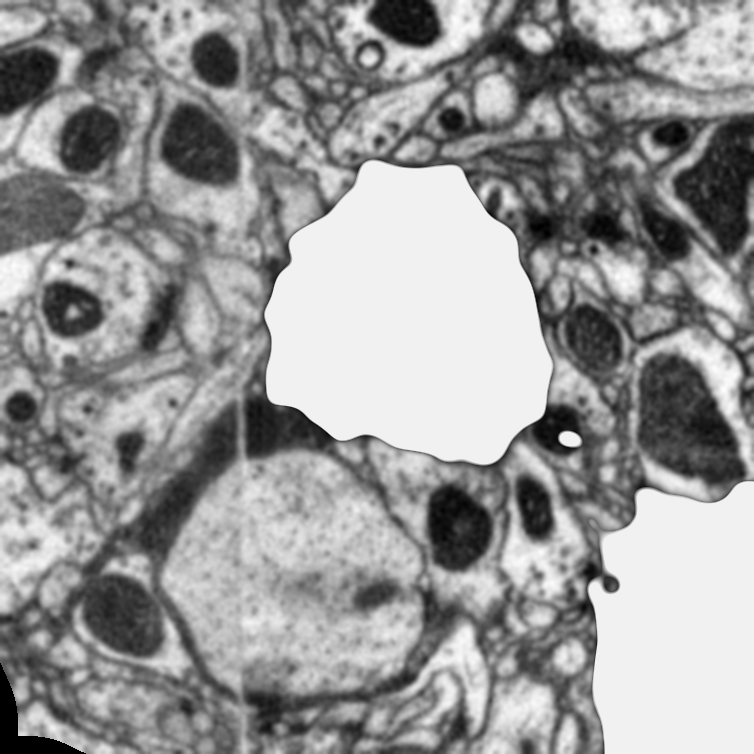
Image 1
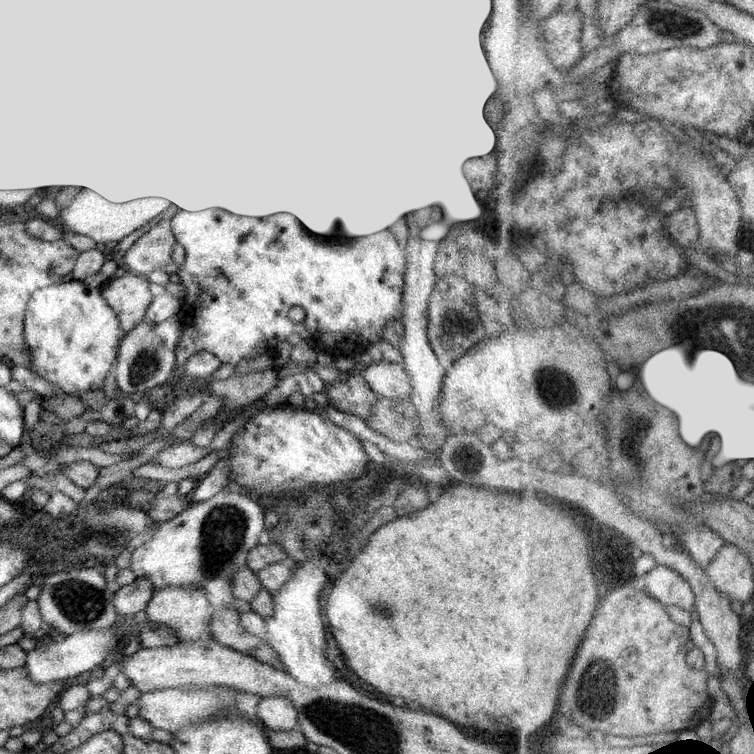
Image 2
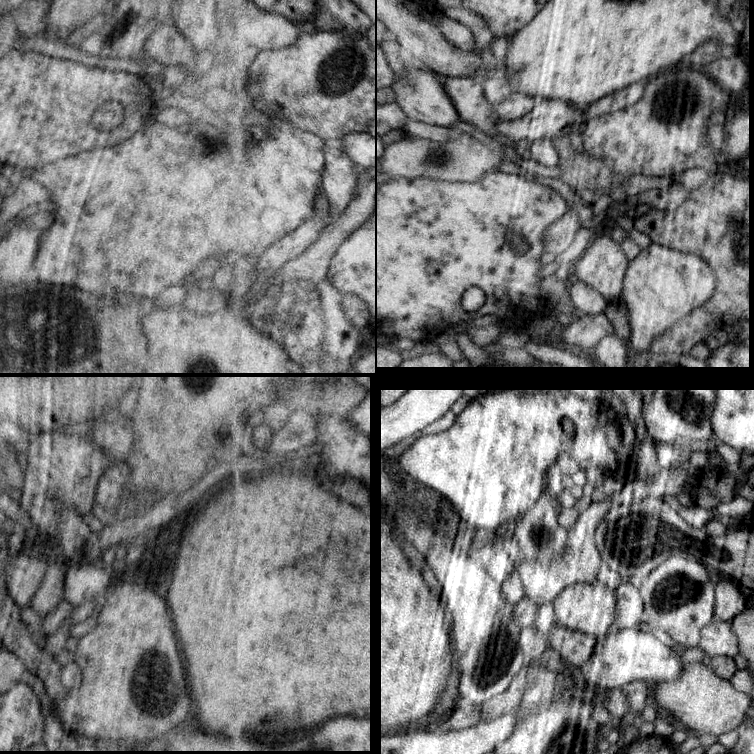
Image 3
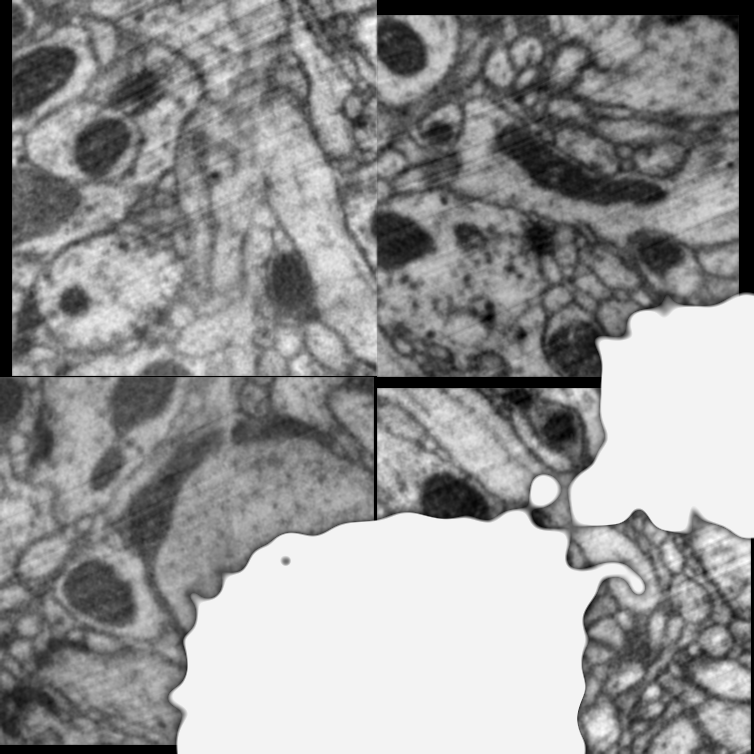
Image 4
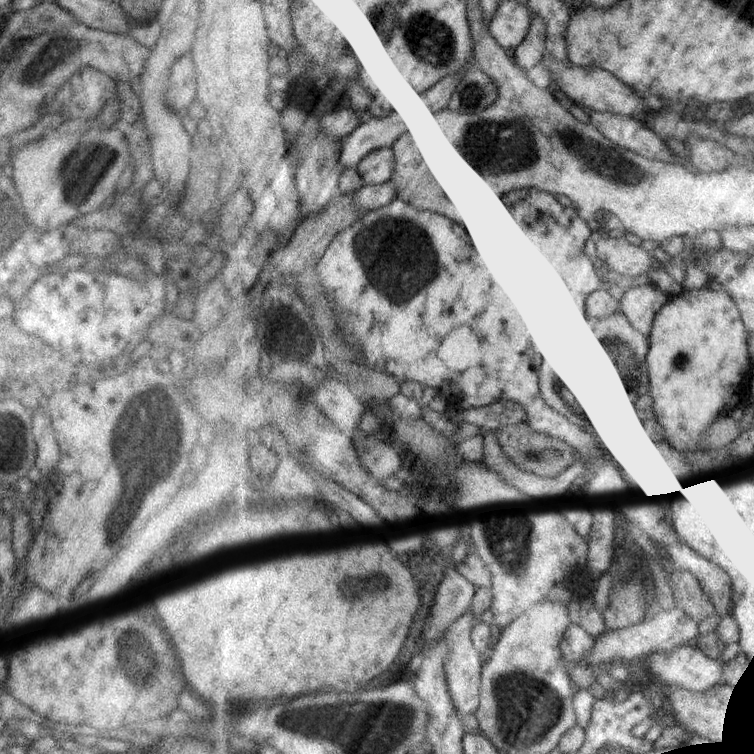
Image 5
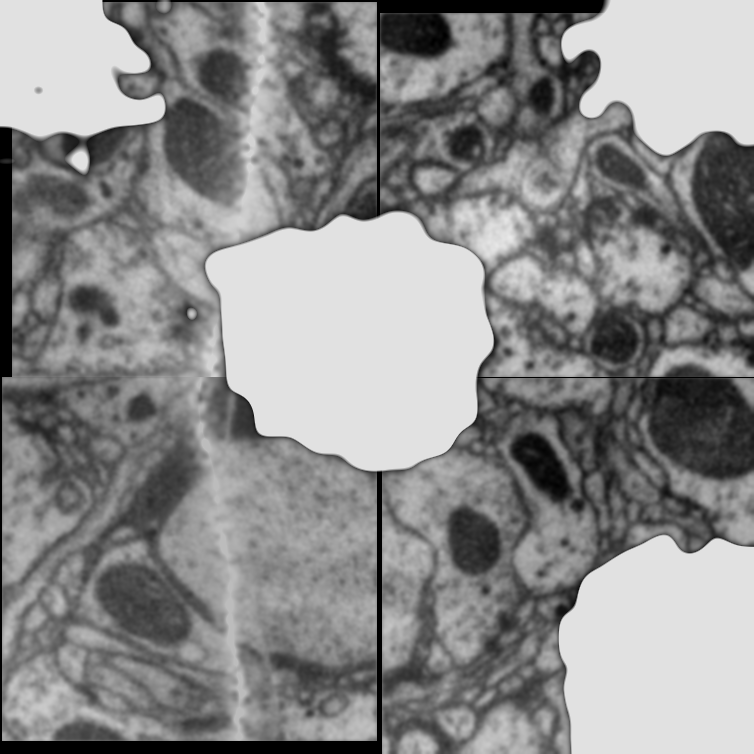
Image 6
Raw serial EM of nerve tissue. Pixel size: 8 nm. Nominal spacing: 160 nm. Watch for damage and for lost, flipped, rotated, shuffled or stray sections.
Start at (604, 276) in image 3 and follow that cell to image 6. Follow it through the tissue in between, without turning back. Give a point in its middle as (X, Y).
(683, 325)

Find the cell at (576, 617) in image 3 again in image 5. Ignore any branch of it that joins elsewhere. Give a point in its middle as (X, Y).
(528, 700)

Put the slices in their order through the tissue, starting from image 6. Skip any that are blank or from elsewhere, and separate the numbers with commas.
6, 1, 4, 5, 2, 3

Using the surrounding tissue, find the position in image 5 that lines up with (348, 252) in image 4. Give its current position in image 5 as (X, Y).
(331, 278)

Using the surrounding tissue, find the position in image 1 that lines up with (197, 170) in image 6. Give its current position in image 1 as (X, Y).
(184, 156)

